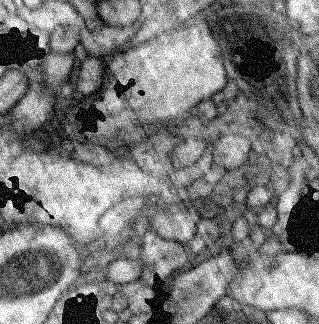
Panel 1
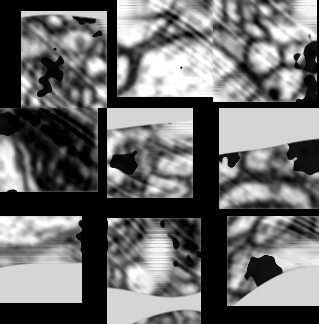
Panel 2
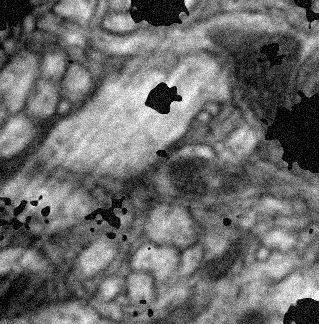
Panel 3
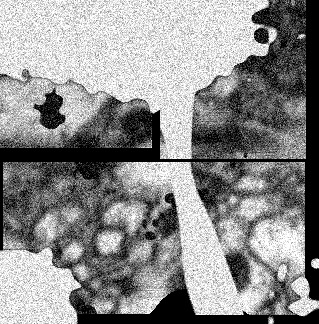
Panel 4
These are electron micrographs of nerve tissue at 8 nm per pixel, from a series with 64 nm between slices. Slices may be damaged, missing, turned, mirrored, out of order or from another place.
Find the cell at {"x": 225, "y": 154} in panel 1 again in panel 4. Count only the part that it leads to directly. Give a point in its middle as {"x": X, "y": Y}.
{"x": 228, "y": 83}

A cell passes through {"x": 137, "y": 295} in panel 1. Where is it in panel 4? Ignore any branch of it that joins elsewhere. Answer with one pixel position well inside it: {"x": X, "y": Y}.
{"x": 109, "y": 241}

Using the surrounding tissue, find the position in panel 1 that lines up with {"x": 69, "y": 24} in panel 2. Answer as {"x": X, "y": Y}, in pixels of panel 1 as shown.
{"x": 235, "y": 162}

